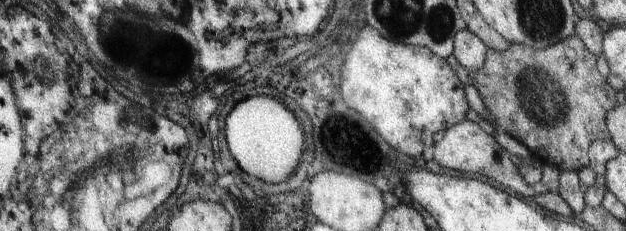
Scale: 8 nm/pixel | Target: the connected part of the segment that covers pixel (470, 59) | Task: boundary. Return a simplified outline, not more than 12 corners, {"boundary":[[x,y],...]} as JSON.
{"boundary":[[464,28],[451,54],[462,68],[482,66],[486,45]]}

